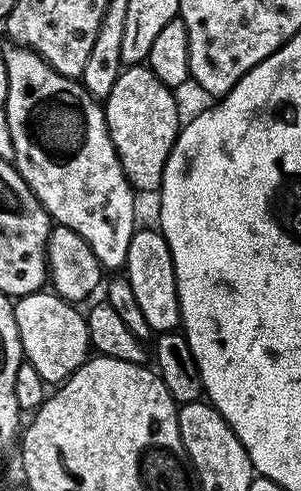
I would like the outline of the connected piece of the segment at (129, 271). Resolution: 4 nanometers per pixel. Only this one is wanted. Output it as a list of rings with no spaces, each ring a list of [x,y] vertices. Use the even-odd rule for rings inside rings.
[[[134,230],[131,245],[127,245],[127,257],[123,268],[124,278],[128,279],[135,293],[135,305],[139,305],[147,325],[155,333],[176,331],[181,327],[181,310],[175,281],[175,265],[171,261],[171,249],[161,236],[160,230]]]

